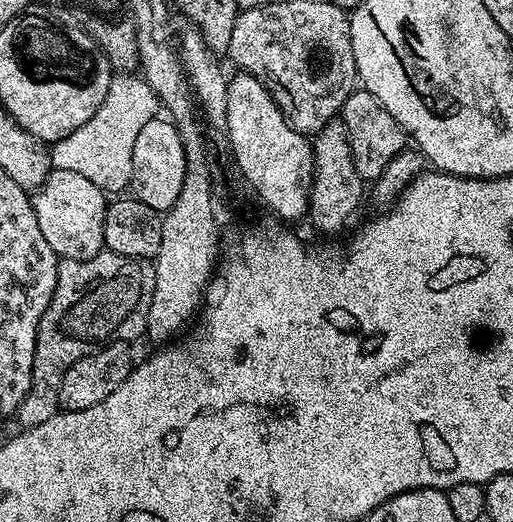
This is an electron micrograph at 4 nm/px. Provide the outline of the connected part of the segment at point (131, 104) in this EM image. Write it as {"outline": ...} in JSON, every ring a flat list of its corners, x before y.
{"outline":[[120,72,113,75,110,88,107,89,106,99,99,105,94,116,82,128,75,129,70,136,51,145,50,156,53,169,81,173,94,184,98,184,106,194,111,194,111,192,116,192,112,194,120,194,127,191,133,176,132,151,135,139,146,123,159,115,160,109,161,104,157,100,157,94,141,75,132,72]]}

